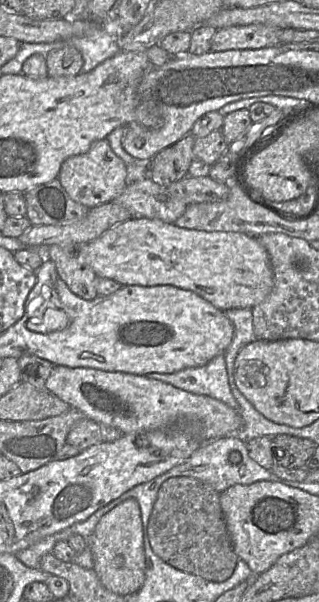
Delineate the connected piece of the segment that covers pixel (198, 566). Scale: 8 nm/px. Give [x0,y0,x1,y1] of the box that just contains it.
[146,476,240,581]

